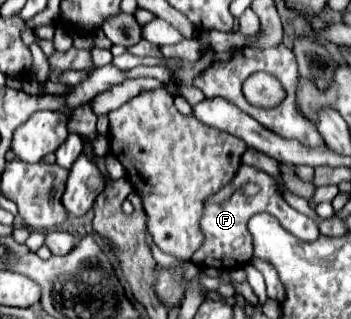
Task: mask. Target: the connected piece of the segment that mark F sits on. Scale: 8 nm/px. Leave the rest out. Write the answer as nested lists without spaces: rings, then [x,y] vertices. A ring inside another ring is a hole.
[[[243,164],[237,176],[231,180],[231,184],[227,184],[223,190],[219,190],[215,196],[207,200],[207,206],[201,218],[201,230],[205,232],[205,242],[191,256],[191,262],[199,268],[215,268],[219,272],[243,268],[245,264],[249,264],[253,258],[253,240],[251,240],[251,234],[247,232],[247,220],[259,212],[267,212],[275,216],[287,232],[291,232],[295,238],[303,242],[313,242],[319,238],[317,224],[305,214],[291,208],[283,200],[275,180],[267,172],[261,172],[253,166]]]

